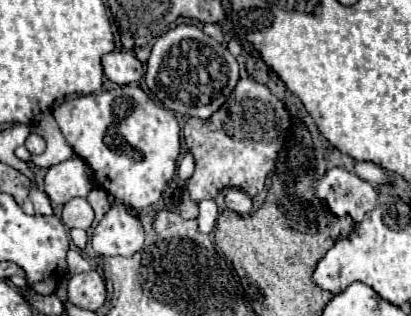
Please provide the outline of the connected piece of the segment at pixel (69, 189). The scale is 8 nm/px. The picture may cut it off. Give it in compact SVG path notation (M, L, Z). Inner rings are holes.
M82 159L62 161L48 169L44 179L44 191L48 193L50 201L64 205L74 197L86 197L90 193L90 183L84 173Z

